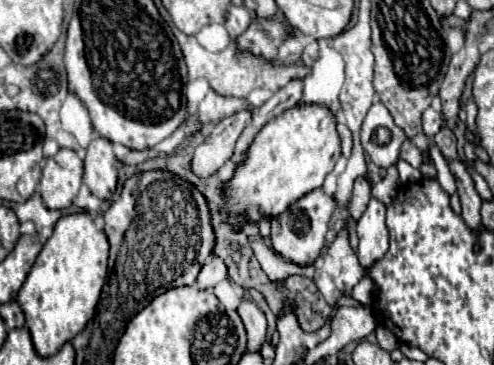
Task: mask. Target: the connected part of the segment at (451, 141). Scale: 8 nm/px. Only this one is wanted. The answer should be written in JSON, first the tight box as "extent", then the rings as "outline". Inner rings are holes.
{"extent":[434,128,456,160],"outline":[[[440,128],[440,132],[434,136],[436,146],[442,150],[446,160],[454,160],[456,158],[456,136],[450,128]]]}

